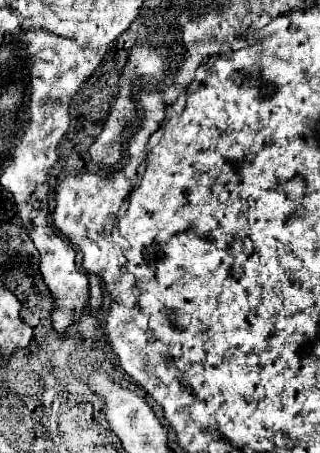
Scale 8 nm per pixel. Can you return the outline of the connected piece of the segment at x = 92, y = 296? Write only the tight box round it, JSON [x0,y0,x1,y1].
[89,275,101,311]

